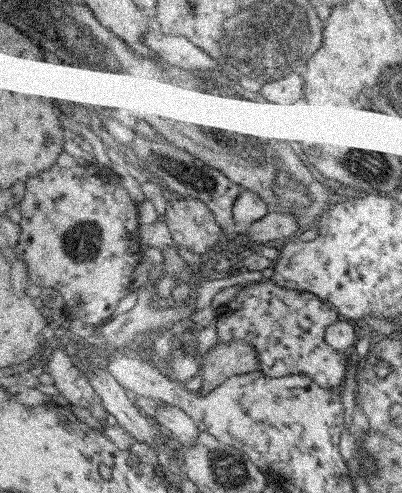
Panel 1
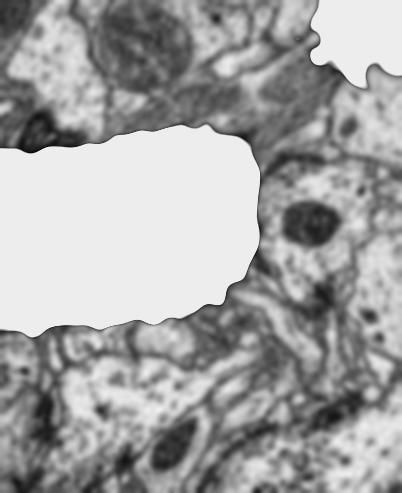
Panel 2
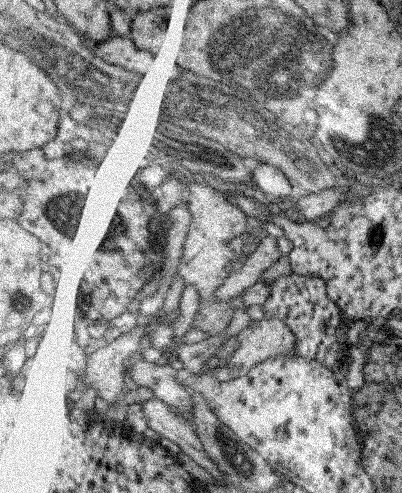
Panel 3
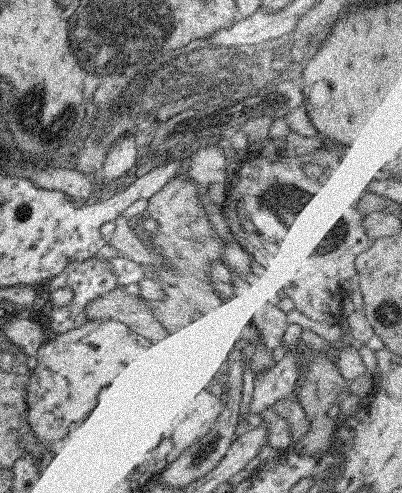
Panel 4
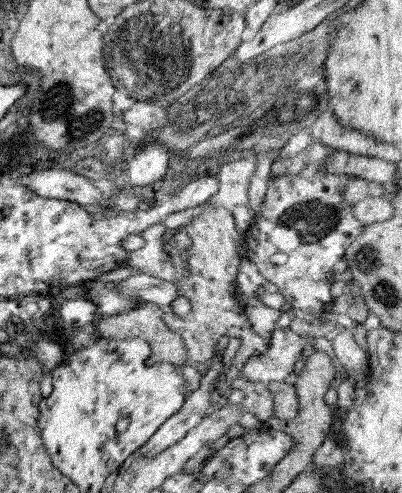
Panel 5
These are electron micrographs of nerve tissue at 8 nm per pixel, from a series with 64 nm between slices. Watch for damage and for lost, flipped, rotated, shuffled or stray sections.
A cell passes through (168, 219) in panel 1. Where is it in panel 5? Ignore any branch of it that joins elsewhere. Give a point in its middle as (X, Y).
(213, 264)

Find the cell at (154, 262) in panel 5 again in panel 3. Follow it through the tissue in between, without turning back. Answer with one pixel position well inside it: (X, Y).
(248, 271)

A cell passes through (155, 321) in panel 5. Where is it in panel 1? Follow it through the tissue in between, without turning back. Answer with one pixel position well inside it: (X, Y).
(229, 358)

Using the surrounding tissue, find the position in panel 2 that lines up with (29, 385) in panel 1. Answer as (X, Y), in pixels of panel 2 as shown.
(373, 383)

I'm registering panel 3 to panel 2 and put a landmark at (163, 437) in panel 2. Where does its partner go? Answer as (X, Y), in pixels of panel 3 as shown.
(251, 454)

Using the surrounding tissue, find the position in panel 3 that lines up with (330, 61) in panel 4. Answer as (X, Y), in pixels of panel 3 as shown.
(38, 81)

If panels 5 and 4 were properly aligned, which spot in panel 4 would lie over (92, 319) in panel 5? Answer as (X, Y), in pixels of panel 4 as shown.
(73, 302)

